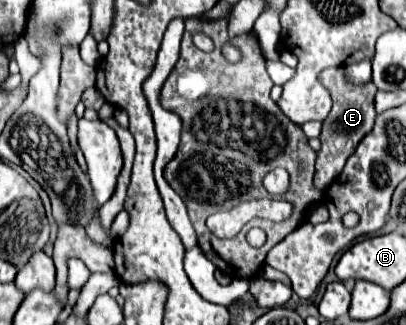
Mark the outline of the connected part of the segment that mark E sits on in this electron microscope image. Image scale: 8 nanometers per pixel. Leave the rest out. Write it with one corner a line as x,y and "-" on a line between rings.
341,67
325,69
319,75
319,81
331,93
331,99
333,99
331,113
327,115
327,119
323,121
323,127
321,127
321,135
319,135
321,149
317,151
317,161
315,161
315,187
323,191
343,171
345,161
355,151
359,141
373,129
373,121
375,121
373,97
377,93
377,87
373,83
351,85
345,79

